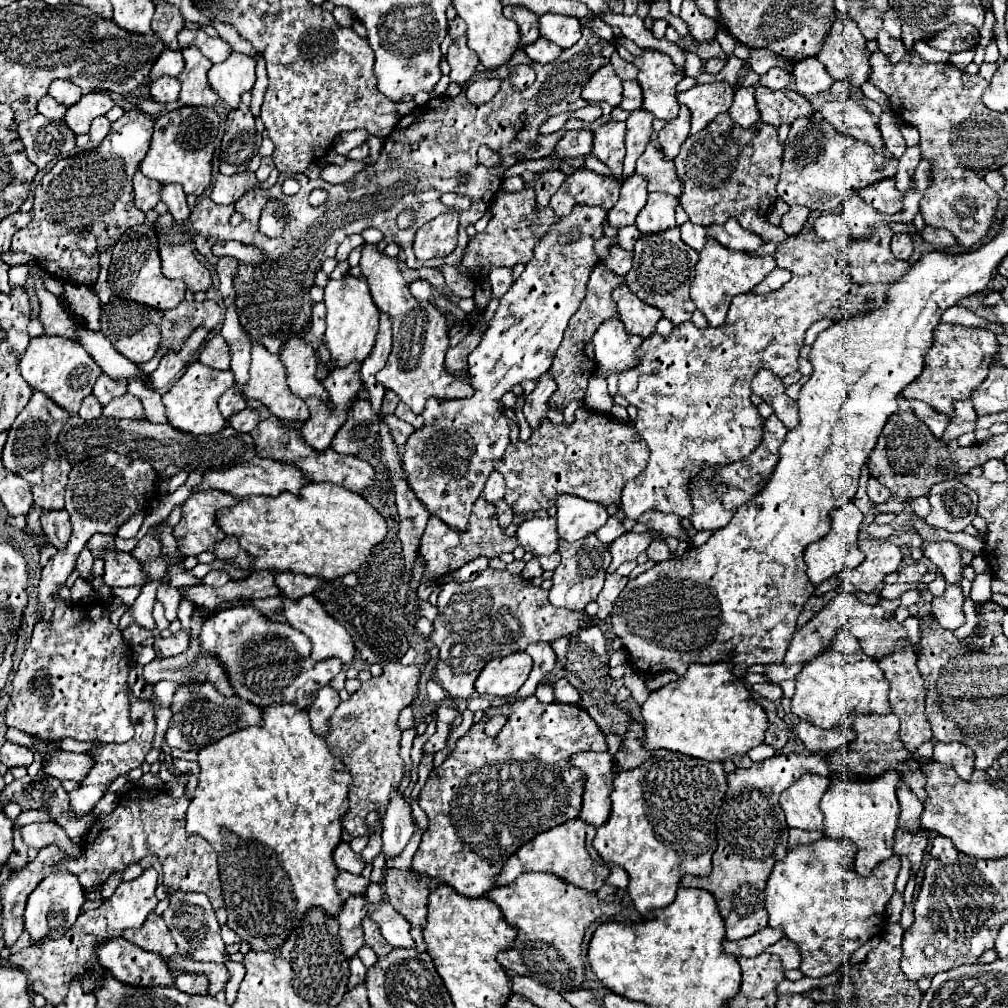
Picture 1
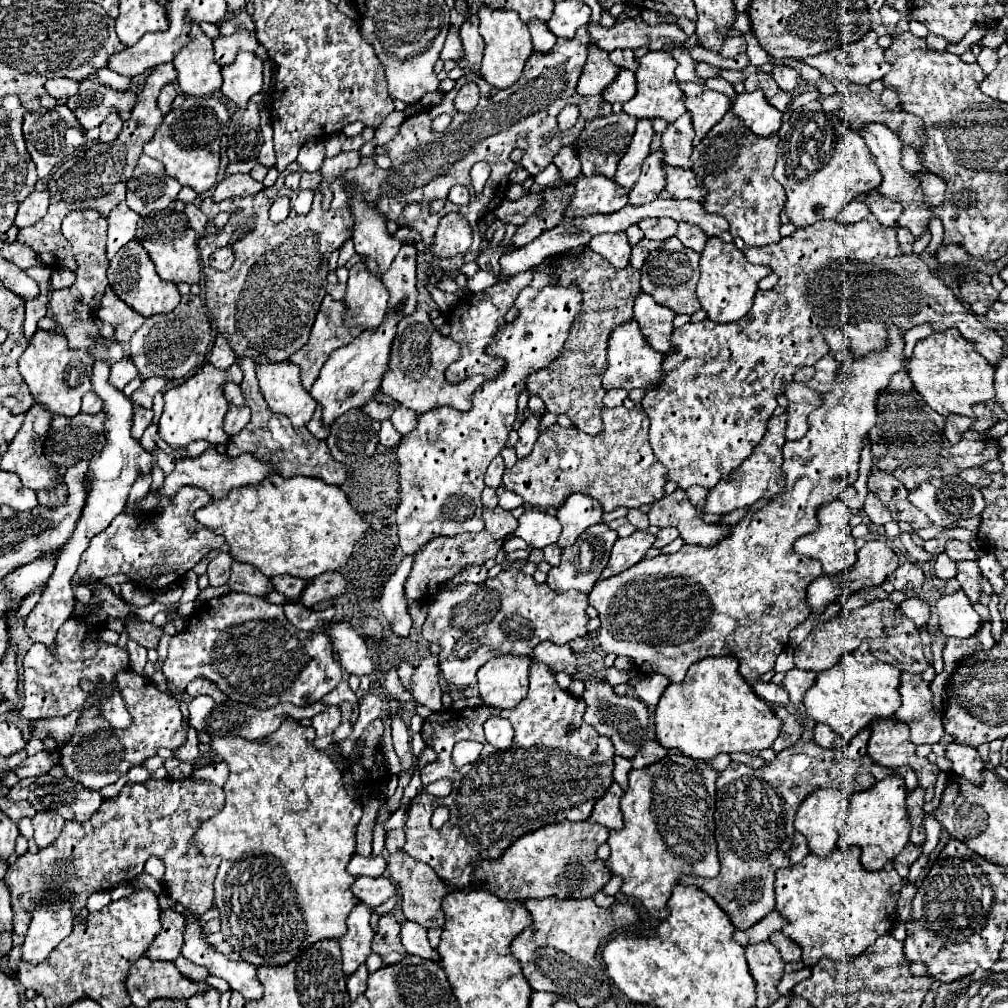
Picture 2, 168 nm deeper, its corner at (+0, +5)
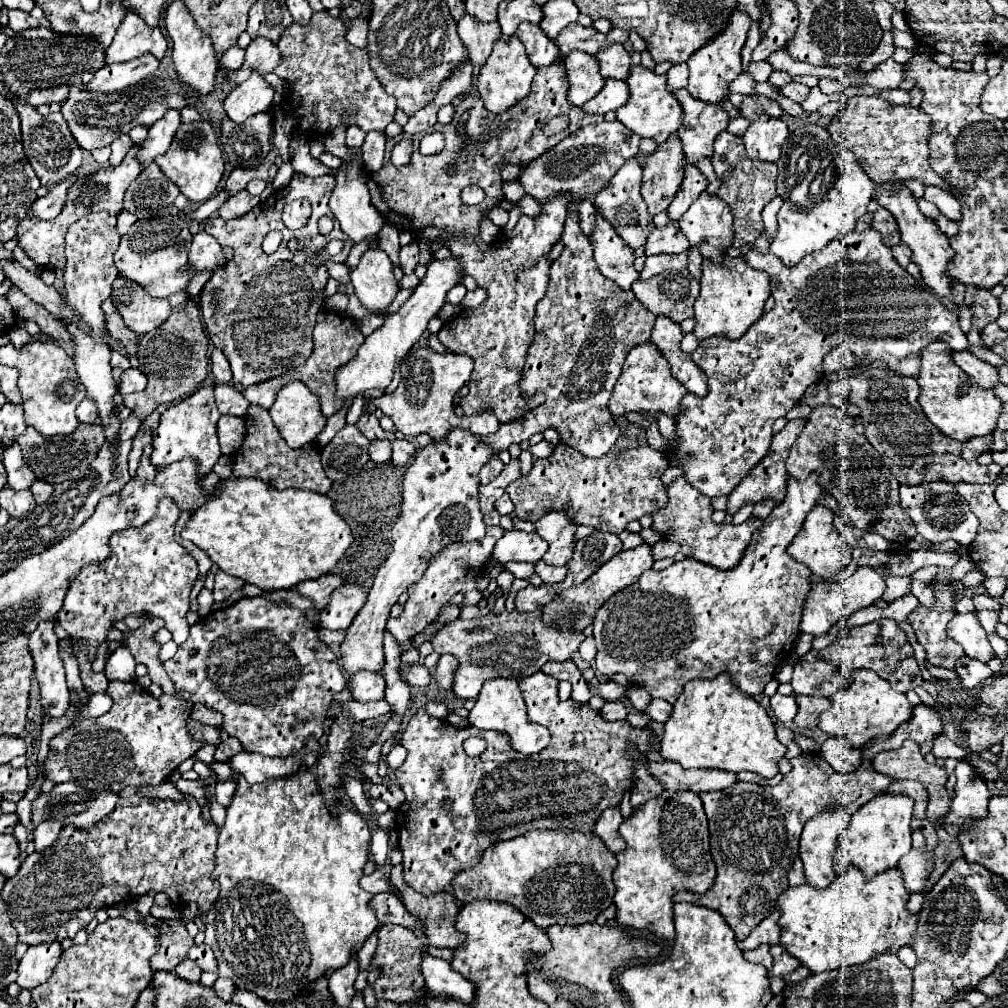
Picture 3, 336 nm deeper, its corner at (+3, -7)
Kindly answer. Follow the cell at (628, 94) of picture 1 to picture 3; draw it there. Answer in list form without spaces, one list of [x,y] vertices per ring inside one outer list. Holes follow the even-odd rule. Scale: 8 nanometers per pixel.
[[[607,79],[605,87],[583,105],[583,111],[605,115],[607,111],[617,111],[619,107],[623,107],[623,103],[627,103],[627,99],[629,99],[627,83],[617,81],[617,79]]]

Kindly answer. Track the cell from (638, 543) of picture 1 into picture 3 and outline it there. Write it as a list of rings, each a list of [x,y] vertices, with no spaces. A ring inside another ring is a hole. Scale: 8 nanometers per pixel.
[[[647,543],[631,549],[631,551],[621,551],[617,553],[615,557],[611,557],[597,573],[593,573],[583,585],[577,585],[577,587],[571,587],[571,589],[565,589],[561,593],[561,597],[553,599],[551,603],[545,605],[545,623],[559,623],[559,627],[575,627],[577,631],[583,631],[583,627],[591,625],[591,617],[595,615],[595,611],[617,591],[633,585],[635,581],[639,581],[639,577],[651,569],[653,565],[653,557],[651,557],[651,547]]]

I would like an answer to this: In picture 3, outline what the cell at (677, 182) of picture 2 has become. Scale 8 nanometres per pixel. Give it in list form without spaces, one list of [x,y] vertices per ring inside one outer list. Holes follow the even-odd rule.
[[[703,191],[677,219],[677,225],[683,229],[683,235],[691,245],[697,245],[705,259],[721,261],[727,247],[731,247],[733,215],[719,197]]]

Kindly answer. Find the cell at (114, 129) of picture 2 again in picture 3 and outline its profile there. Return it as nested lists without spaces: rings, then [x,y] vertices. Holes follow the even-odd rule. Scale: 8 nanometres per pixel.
[[[119,135],[119,137],[111,143],[111,157],[109,157],[109,163],[111,163],[111,165],[119,165],[131,145],[133,145],[133,141],[129,139],[129,135]]]

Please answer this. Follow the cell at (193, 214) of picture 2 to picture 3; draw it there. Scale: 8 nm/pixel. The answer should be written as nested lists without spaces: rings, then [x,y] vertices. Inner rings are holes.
[[[199,231],[193,235],[191,247],[189,247],[189,265],[197,271],[201,269],[213,269],[215,265],[223,265],[223,253],[221,245],[209,235],[207,231]]]

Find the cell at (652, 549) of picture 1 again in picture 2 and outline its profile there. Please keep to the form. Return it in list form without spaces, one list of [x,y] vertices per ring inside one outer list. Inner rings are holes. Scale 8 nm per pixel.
[[[666,527],[666,529],[660,529],[660,533],[656,535],[656,543],[654,543],[654,547],[662,549],[664,545],[672,543],[672,541],[674,541],[674,539],[678,539],[678,537],[680,537],[680,533],[678,533],[678,529],[674,529],[674,527]]]

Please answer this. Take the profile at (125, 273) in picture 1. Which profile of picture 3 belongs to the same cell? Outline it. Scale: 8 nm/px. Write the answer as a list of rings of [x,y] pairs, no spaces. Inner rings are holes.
[[[117,275],[113,281],[111,299],[125,325],[137,335],[145,335],[147,331],[159,327],[171,315],[171,305],[167,299],[155,299],[147,295],[143,287],[131,283],[131,279],[123,279],[123,275]]]

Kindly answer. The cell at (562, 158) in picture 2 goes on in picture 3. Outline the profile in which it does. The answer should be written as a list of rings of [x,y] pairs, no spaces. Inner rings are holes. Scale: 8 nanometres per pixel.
[[[557,195],[555,199],[549,199],[547,203],[543,203],[543,211],[539,213],[539,219],[525,219],[523,215],[519,217],[517,225],[507,233],[505,241],[495,241],[487,253],[483,253],[475,243],[467,243],[467,241],[451,241],[451,253],[453,257],[457,257],[463,263],[463,269],[467,275],[471,275],[479,287],[485,287],[489,297],[485,303],[481,303],[475,309],[463,309],[457,317],[453,317],[451,321],[447,321],[441,331],[437,333],[439,341],[453,353],[465,353],[475,361],[475,367],[471,371],[471,379],[469,379],[469,393],[461,399],[461,409],[465,415],[473,415],[477,413],[481,407],[489,407],[493,409],[493,413],[497,415],[497,419],[501,423],[513,421],[517,417],[521,417],[525,411],[529,411],[531,407],[537,407],[539,403],[543,403],[543,395],[535,395],[531,401],[525,401],[521,397],[519,391],[519,377],[521,377],[521,369],[525,363],[525,355],[527,355],[527,347],[533,341],[535,335],[535,327],[533,327],[533,317],[535,317],[535,305],[543,299],[545,289],[547,289],[547,281],[549,281],[549,267],[551,263],[547,261],[547,253],[549,249],[555,245],[555,241],[559,241],[561,233],[563,233],[563,223],[567,219],[567,195]]]

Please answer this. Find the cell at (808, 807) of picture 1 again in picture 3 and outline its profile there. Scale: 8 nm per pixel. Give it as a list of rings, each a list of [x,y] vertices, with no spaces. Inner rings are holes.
[[[831,809],[811,817],[801,833],[799,855],[805,865],[807,883],[813,887],[827,887],[837,875],[833,869],[833,855],[837,851],[837,837],[849,825],[851,815],[845,809]]]

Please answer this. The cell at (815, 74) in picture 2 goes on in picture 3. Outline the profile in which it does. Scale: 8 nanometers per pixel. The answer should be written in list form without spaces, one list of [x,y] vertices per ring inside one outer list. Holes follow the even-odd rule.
[[[843,77],[839,81],[831,81],[831,79],[819,79],[819,89],[825,93],[825,95],[833,95],[833,93],[839,93],[843,89],[849,87],[849,81]]]

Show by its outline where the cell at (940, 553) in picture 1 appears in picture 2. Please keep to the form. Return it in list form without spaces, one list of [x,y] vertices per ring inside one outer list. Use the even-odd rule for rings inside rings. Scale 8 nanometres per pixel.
[[[958,561],[956,567],[958,567],[958,575],[956,575],[956,579],[960,581],[962,591],[968,595],[968,599],[972,601],[972,605],[978,603],[980,593],[982,593],[978,563],[976,563],[976,561]]]

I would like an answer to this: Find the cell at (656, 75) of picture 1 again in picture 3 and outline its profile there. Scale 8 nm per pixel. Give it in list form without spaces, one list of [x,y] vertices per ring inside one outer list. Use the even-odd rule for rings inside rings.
[[[635,65],[631,67],[627,85],[631,89],[631,99],[625,107],[616,111],[616,118],[627,129],[635,131],[641,137],[651,137],[657,143],[667,141],[667,137],[673,135],[679,129],[679,123],[683,121],[683,109],[679,107],[679,101],[675,99],[675,95],[667,89],[667,75],[657,75],[651,69]]]

